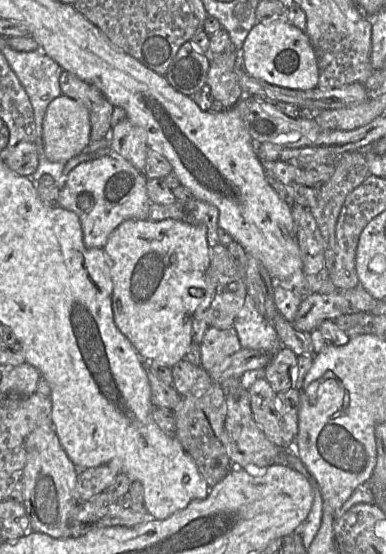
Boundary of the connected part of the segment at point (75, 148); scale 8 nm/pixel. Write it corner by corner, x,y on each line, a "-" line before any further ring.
61,94
49,103
43,119
42,141
46,158
51,162
66,163
89,146
90,132
87,108
81,102

